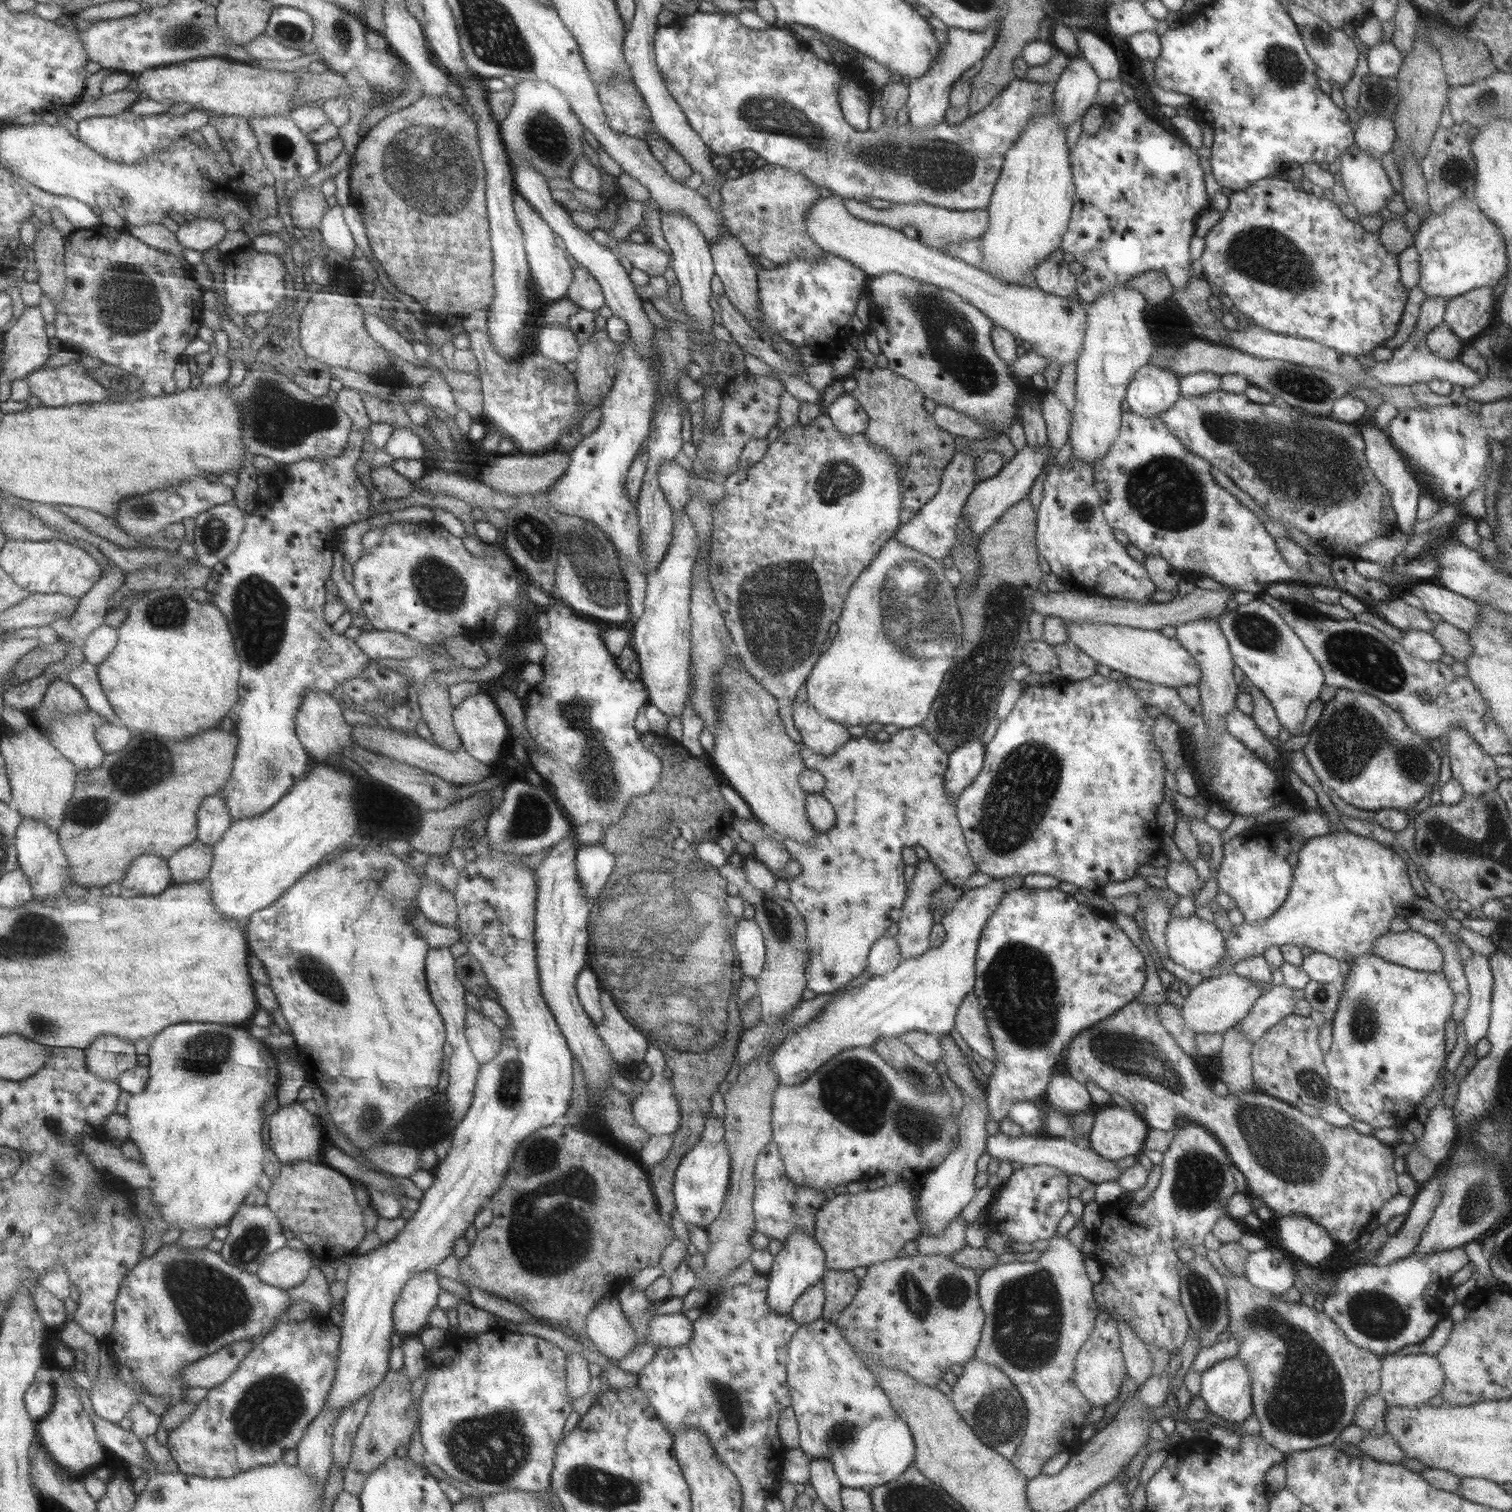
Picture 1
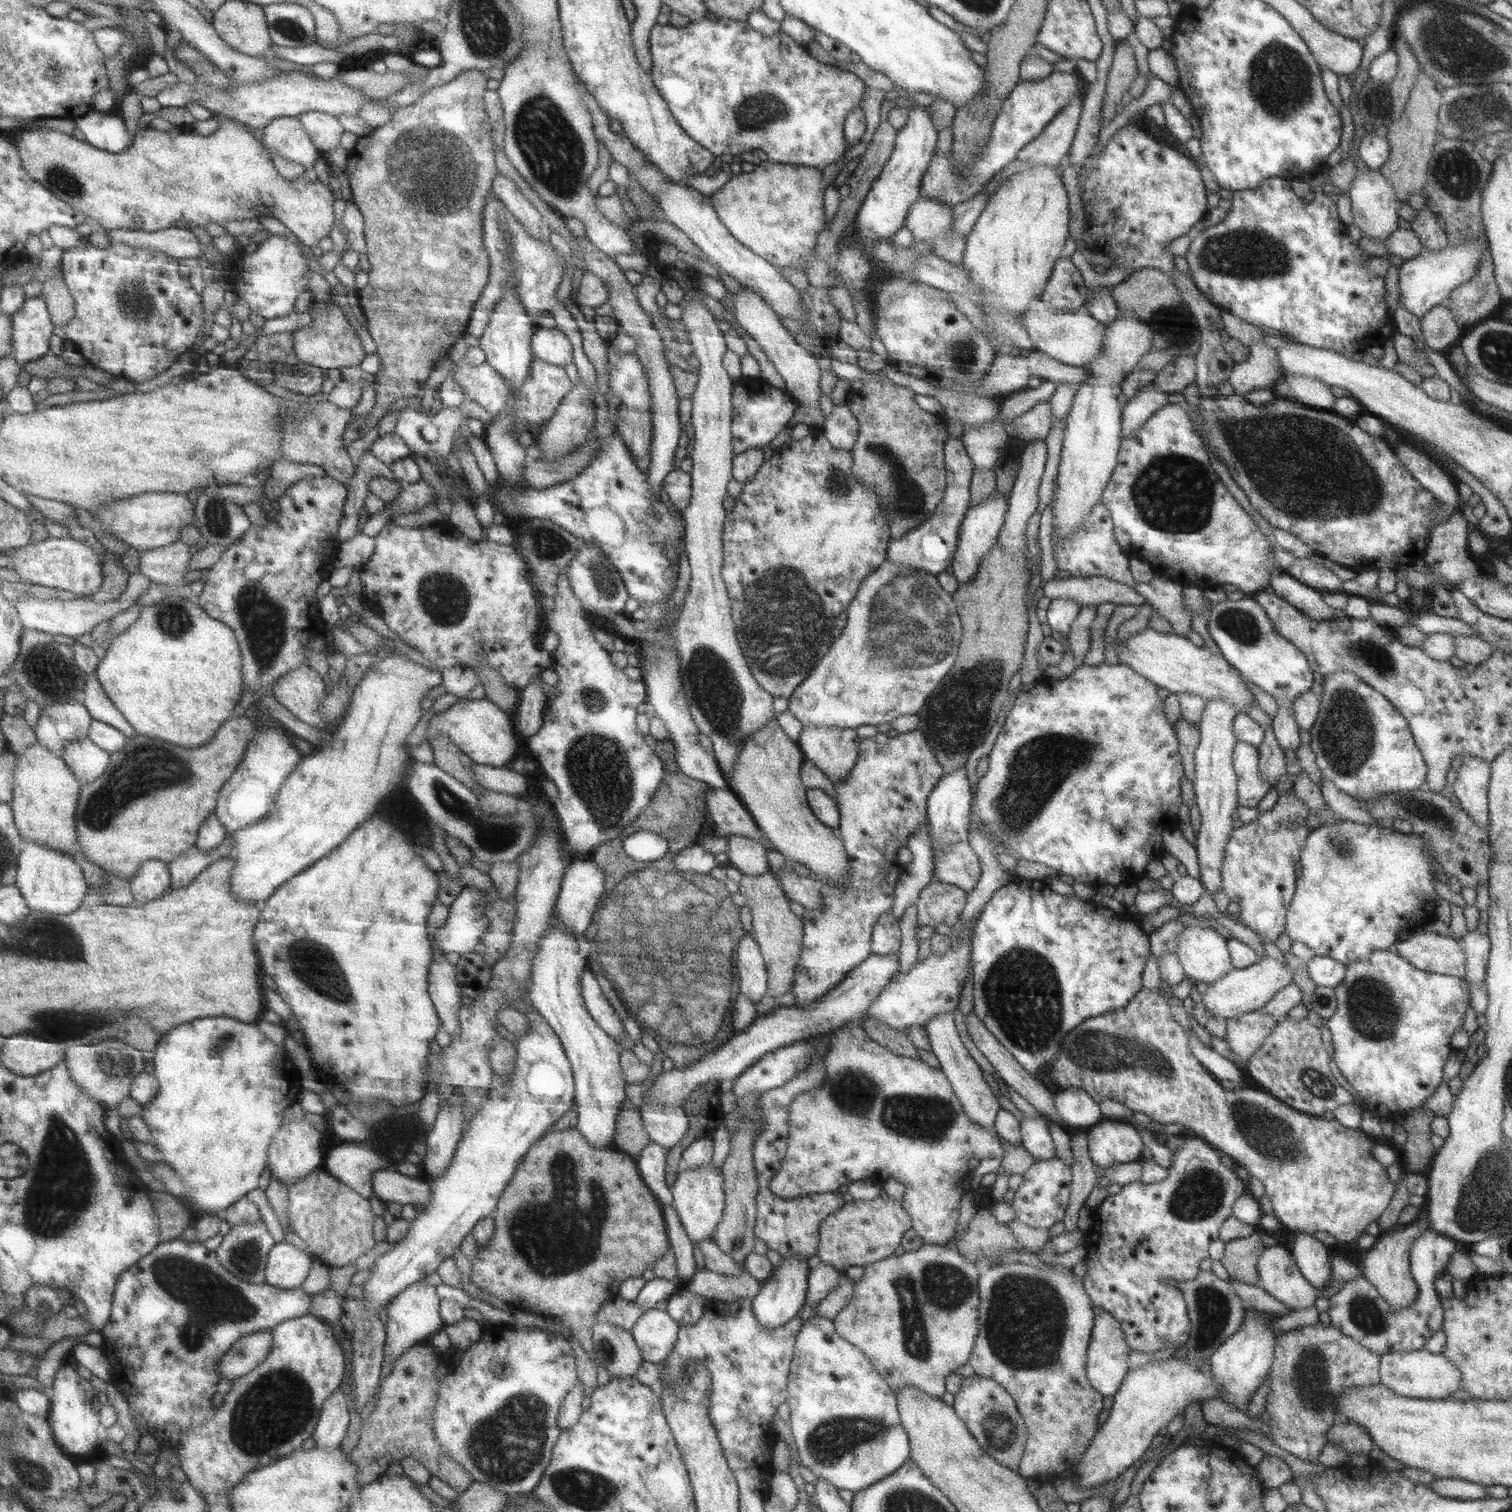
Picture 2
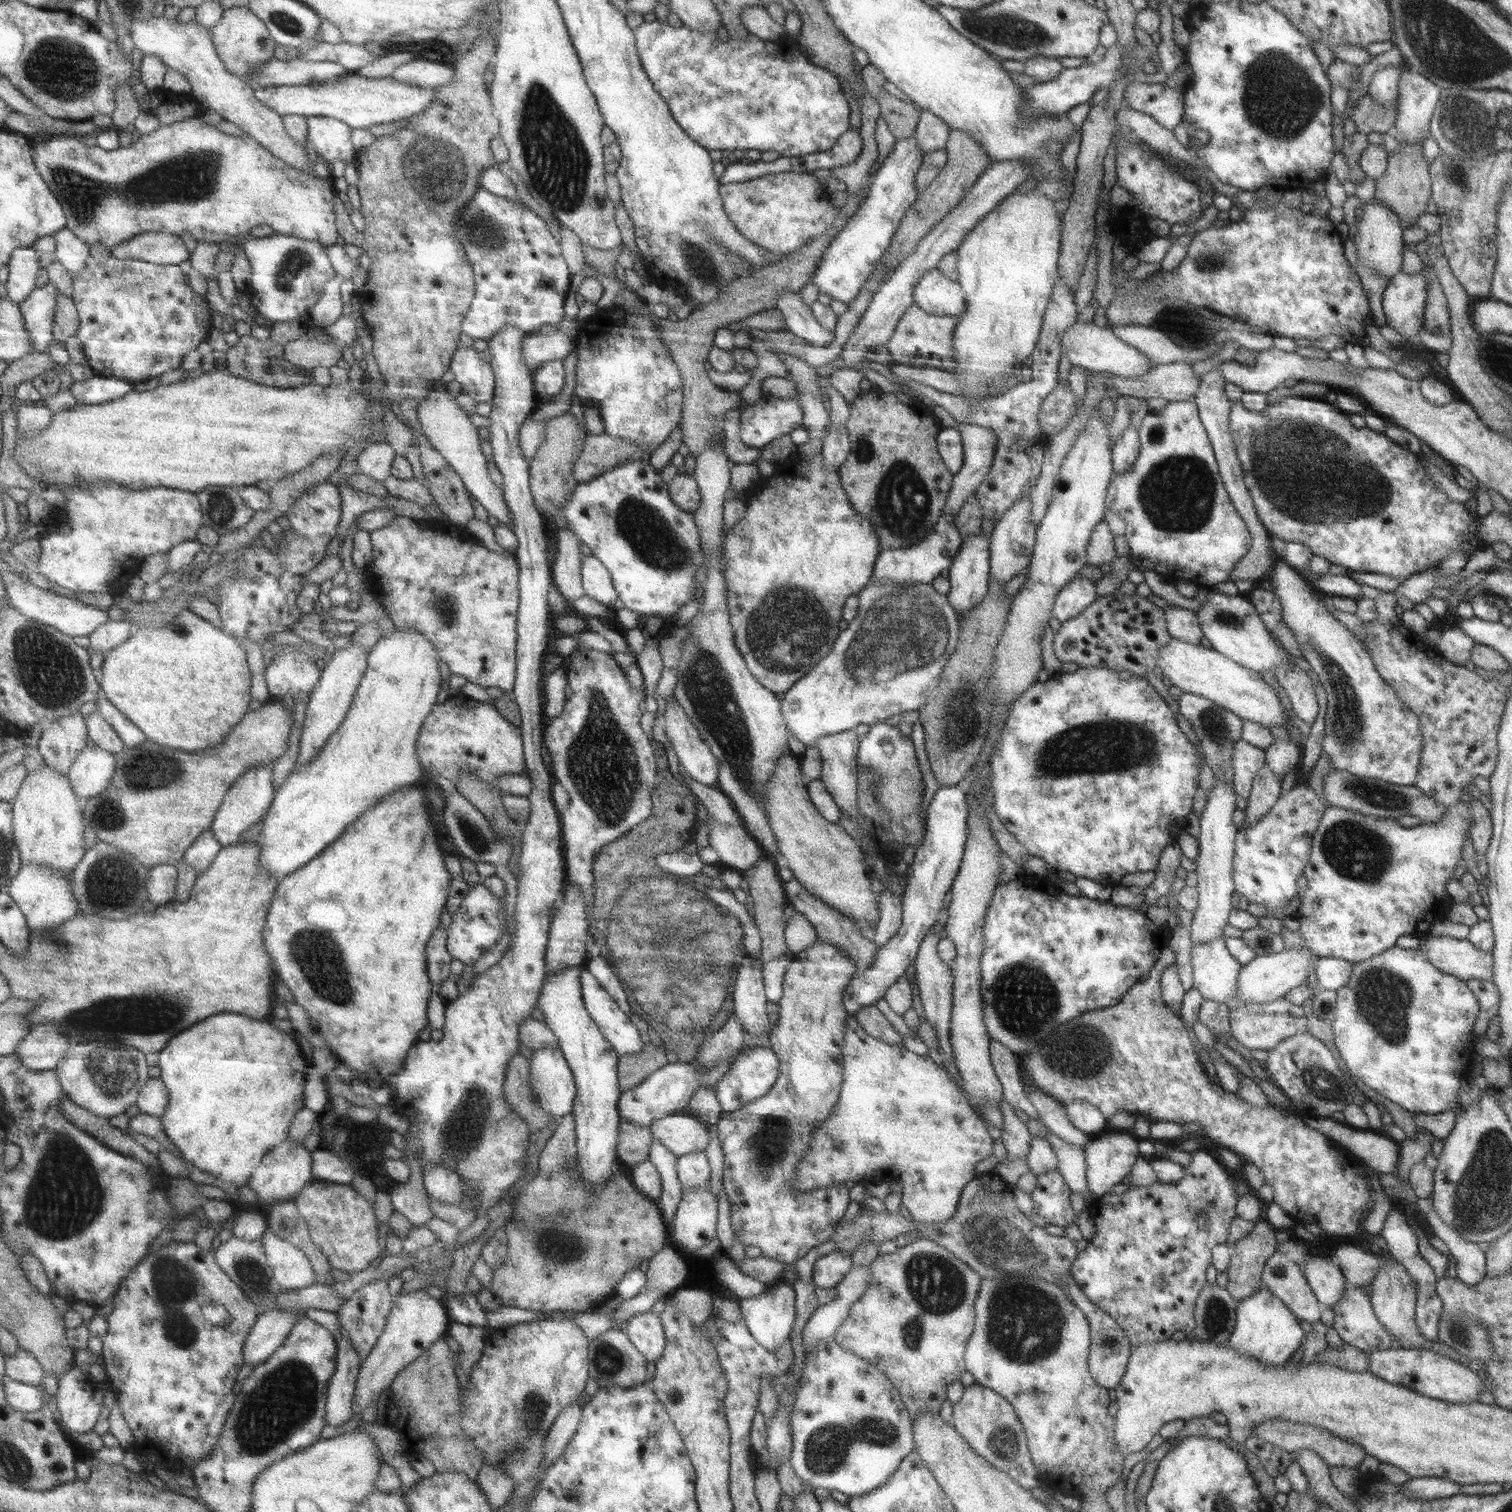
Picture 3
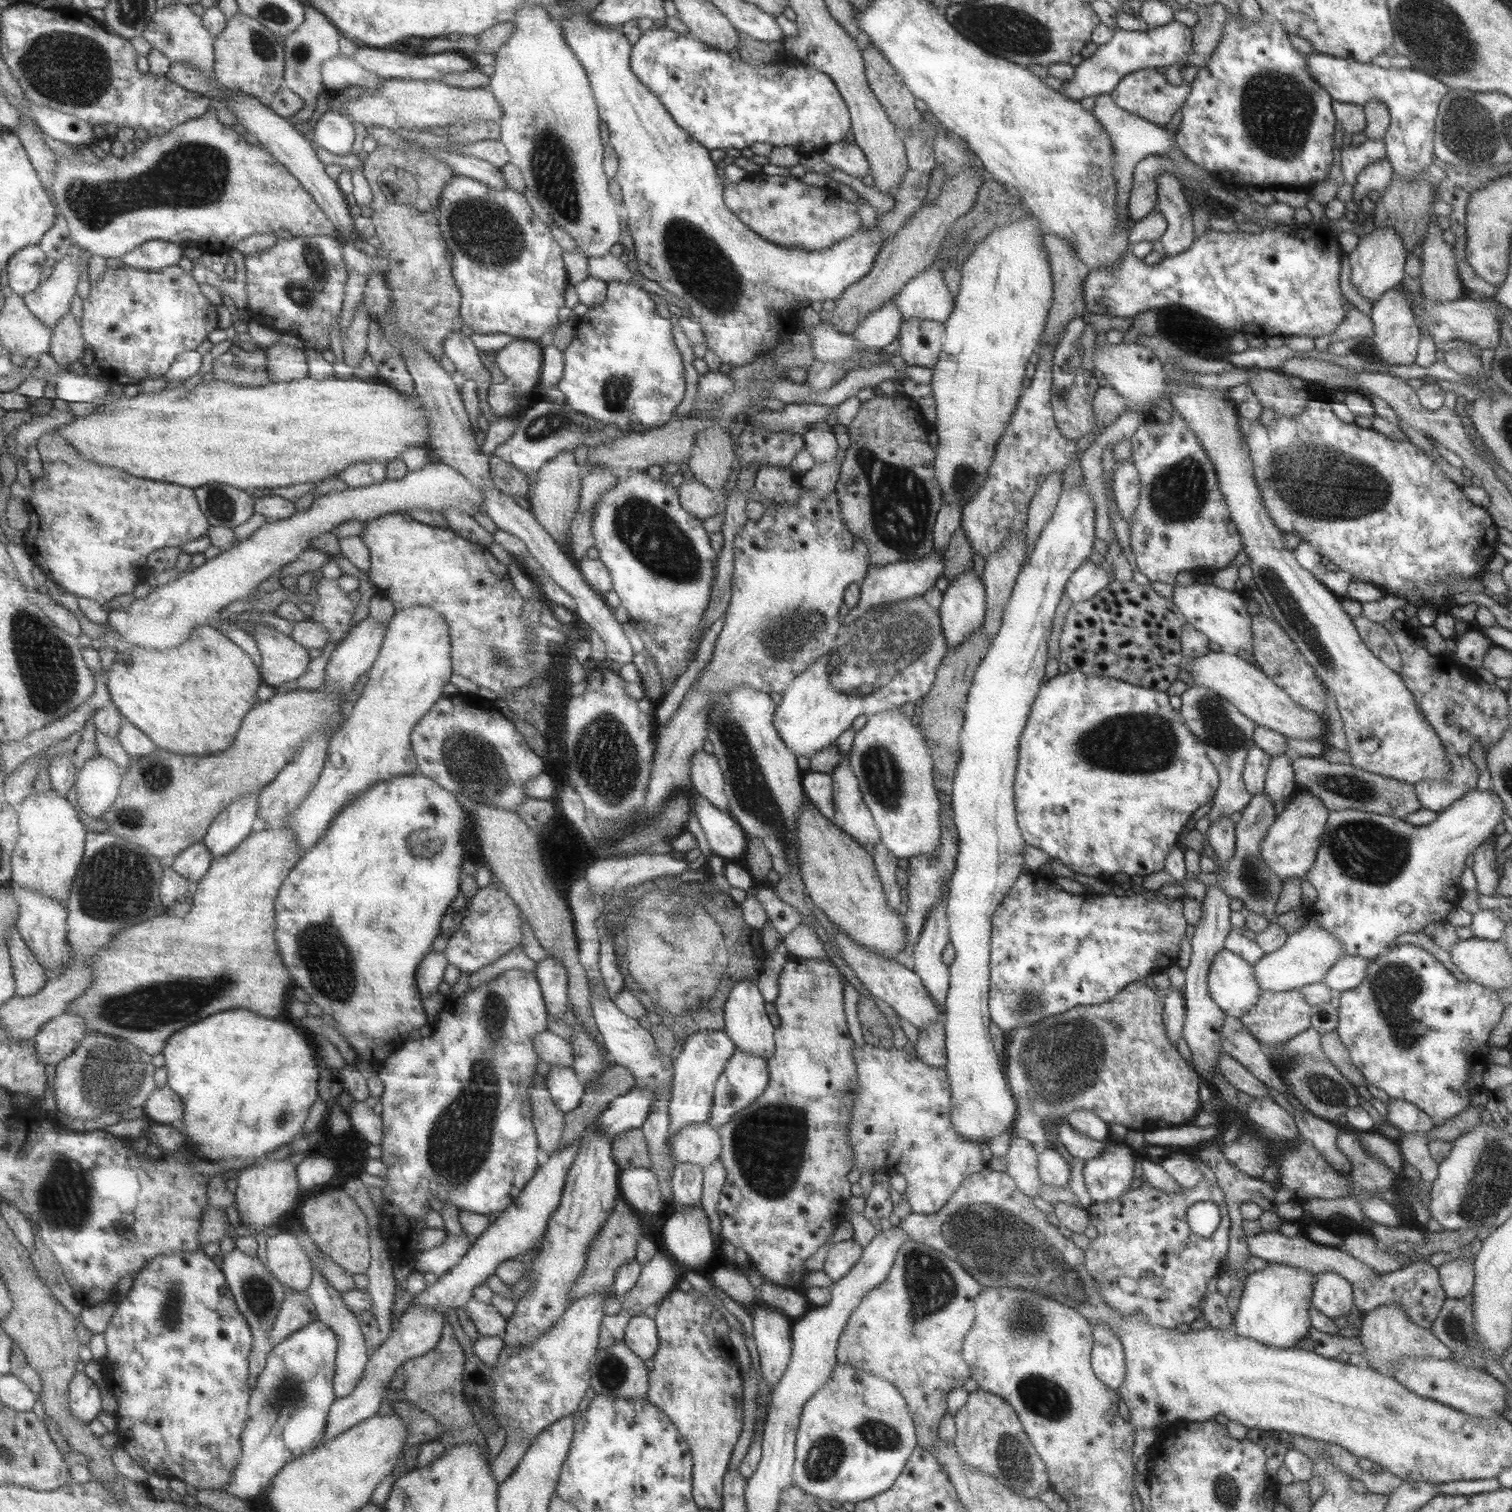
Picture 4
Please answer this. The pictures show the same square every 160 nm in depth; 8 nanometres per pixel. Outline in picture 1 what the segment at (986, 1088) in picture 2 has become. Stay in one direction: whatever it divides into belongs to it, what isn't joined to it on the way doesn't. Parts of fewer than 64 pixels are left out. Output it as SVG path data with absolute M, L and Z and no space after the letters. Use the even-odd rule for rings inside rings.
M950 1033L938 1036L943 1048L941 1058L946 1065L950 1080L962 1091L969 1100L956 1117L959 1122L960 1142L954 1146L954 1150L937 1168L928 1174L921 1190L914 1191L915 1200L919 1204L919 1212L916 1216L921 1224L921 1234L929 1237L938 1236L953 1218L960 1215L962 1209L976 1196L976 1163L986 1153L986 1140L989 1137L986 1132L986 1123L990 1120L990 1109L987 1103L987 1090L983 1091L978 1079L970 1069L968 1060Z

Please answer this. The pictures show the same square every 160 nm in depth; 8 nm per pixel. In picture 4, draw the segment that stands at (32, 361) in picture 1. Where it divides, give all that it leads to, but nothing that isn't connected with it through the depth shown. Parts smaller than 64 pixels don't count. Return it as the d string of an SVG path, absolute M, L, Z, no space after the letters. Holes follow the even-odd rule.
M76 257L58 262L53 273L44 279L38 291L24 298L29 308L48 326L56 328L63 318L72 313L74 296L79 295L83 280L83 264Z

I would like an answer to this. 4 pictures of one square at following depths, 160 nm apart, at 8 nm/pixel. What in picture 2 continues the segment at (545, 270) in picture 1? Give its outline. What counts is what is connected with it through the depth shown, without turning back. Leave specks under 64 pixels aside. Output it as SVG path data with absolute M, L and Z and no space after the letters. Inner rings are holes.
M497 175L494 178L490 195L496 197L497 200L500 200L506 206L506 209L524 226L524 230L530 236L534 236L536 240L542 240L542 242L550 244L551 231L549 224L524 197L524 194L520 192L510 178Z

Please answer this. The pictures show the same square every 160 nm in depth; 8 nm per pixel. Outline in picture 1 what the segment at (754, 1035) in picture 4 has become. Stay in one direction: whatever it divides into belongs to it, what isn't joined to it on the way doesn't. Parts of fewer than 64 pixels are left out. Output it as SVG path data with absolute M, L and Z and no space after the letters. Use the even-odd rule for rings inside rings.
M740 919L734 935L734 946L743 974L757 981L764 968L766 947L762 931L754 919Z

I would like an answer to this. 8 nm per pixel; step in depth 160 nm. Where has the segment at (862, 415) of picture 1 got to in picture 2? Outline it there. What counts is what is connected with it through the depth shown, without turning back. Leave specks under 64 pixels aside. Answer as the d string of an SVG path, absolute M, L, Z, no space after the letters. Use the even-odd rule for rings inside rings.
M844 403L834 405L832 414L823 422L822 431L836 450L852 451L860 434L858 419Z

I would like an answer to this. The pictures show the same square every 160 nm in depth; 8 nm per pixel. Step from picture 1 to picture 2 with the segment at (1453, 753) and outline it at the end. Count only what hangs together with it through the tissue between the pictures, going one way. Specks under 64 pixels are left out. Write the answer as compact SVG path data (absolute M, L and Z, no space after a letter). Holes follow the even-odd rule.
M1464 756L1463 759L1464 766L1461 766L1458 770L1457 780L1453 784L1454 794L1460 801L1461 808L1465 810L1465 813L1471 816L1480 828L1488 828L1490 820L1487 794L1490 786L1490 763L1484 762L1481 758L1472 758L1471 756Z

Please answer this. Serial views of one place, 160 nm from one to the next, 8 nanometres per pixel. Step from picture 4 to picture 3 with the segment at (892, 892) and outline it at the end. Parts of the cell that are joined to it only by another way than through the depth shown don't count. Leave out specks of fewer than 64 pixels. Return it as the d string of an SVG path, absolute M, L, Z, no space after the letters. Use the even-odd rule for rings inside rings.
M886 887L881 890L877 899L880 917L878 924L875 926L874 942L880 948L891 940L903 923L903 901Z

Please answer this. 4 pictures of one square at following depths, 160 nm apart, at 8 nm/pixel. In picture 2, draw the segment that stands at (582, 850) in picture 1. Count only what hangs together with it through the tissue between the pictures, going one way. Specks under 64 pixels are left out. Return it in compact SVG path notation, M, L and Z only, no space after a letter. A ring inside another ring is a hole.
M592 854L568 859L560 892L555 904L556 917L576 938L585 936L586 929L593 922L594 910L601 901L601 892L605 889L603 870L593 861Z

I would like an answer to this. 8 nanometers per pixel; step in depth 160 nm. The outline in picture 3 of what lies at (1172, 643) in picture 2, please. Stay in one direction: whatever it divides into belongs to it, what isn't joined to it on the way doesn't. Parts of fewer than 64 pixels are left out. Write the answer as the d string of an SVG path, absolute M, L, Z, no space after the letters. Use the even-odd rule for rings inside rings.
M1172 638L1164 649L1160 649L1156 664L1158 664L1158 675L1170 686L1206 698L1236 714L1243 721L1272 728L1285 727L1286 721L1291 720L1281 704L1281 699L1274 689L1266 684L1261 674L1238 665L1238 662L1226 658L1216 650L1208 650L1204 646Z

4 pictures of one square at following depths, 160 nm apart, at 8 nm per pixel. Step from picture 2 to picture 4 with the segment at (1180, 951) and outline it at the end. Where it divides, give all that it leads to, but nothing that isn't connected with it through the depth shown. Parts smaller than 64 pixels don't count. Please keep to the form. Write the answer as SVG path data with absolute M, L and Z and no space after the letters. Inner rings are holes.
M1226 948L1214 957L1208 984L1212 998L1234 1018L1253 1008L1262 993L1253 965Z

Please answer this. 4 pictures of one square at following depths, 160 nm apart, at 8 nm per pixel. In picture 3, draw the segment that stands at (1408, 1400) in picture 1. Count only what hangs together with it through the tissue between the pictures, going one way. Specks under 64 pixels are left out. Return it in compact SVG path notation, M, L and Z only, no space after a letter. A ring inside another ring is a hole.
M1390 1347L1370 1351L1367 1355L1369 1356L1367 1370L1395 1385L1409 1386L1410 1390L1415 1390L1422 1396L1448 1403L1470 1404L1479 1401L1480 1393L1486 1390L1483 1380L1476 1371L1432 1350Z

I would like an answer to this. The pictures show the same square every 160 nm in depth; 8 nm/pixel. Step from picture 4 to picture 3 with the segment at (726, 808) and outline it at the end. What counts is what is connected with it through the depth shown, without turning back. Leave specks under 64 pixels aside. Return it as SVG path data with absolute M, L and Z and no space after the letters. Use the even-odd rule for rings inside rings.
M675 696L666 699L664 718L665 731L677 752L679 764L684 766L690 778L694 778L696 782L718 787L719 760L690 722L684 709L678 705Z

